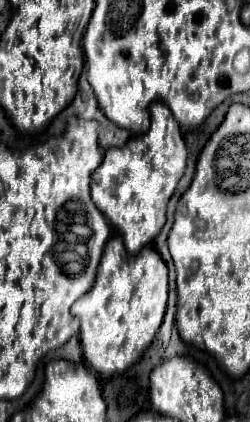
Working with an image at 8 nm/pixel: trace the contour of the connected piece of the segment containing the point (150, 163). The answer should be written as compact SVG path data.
M162 102L150 106L150 128L146 134L130 140L128 146L106 150L102 164L92 174L90 194L104 218L122 232L130 254L138 254L160 234L166 222L166 204L174 194L184 168L186 144L178 122Z

